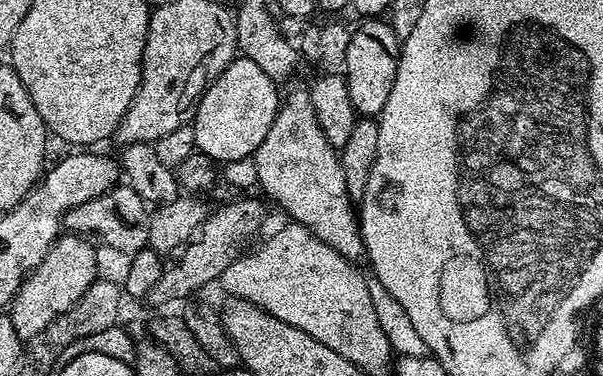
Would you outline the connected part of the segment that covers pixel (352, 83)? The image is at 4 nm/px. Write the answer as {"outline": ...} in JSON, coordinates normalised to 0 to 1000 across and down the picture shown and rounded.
{"outline":[[[605,51],[597,64],[579,93],[569,202],[587,293],[599,311],[624,314],[635,295],[642,253],[648,247],[648,231],[655,221],[662,101],[638,51]]]}

